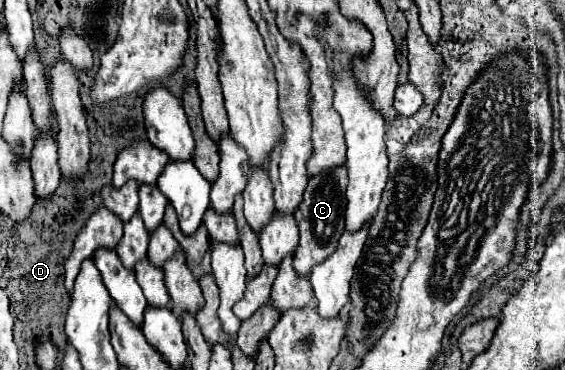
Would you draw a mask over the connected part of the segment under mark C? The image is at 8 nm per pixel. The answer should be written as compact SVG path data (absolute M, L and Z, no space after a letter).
M341 164L329 174L311 176L303 192L303 200L297 206L295 220L299 224L299 246L295 250L293 266L301 276L311 274L311 268L333 254L339 236L345 230L345 188L347 188L347 166Z

